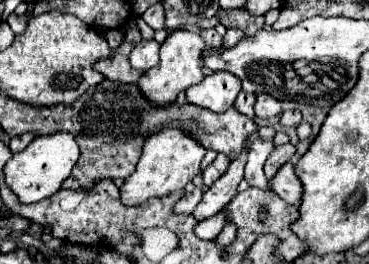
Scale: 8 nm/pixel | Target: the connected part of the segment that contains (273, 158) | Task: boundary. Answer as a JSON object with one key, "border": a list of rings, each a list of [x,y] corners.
{"border":[[[284,144],[284,146],[276,146],[276,148],[272,150],[272,154],[268,156],[266,164],[264,164],[264,174],[266,174],[266,178],[270,180],[270,178],[274,176],[274,172],[278,172],[280,164],[288,162],[288,160],[292,158],[292,154],[294,154],[294,152],[296,152],[296,148],[294,148],[292,144]]]}

